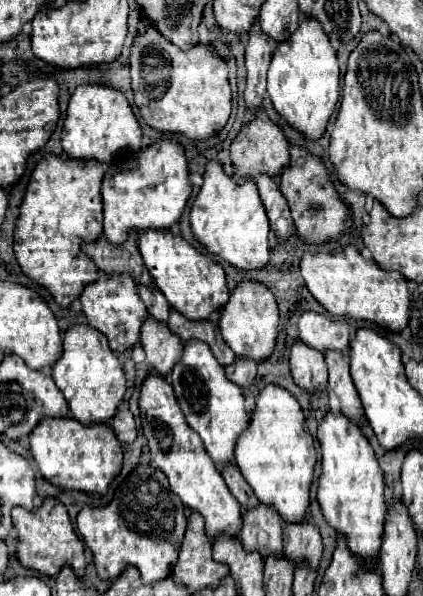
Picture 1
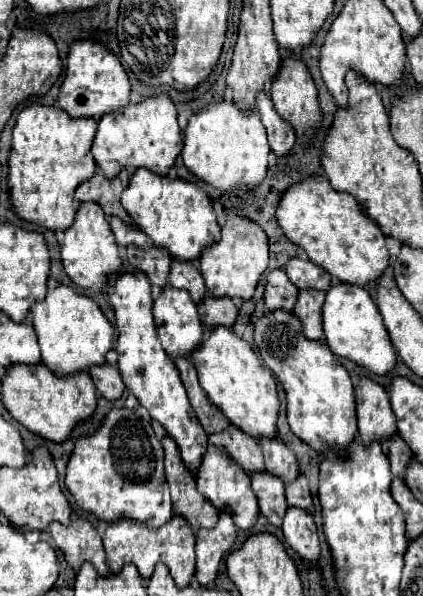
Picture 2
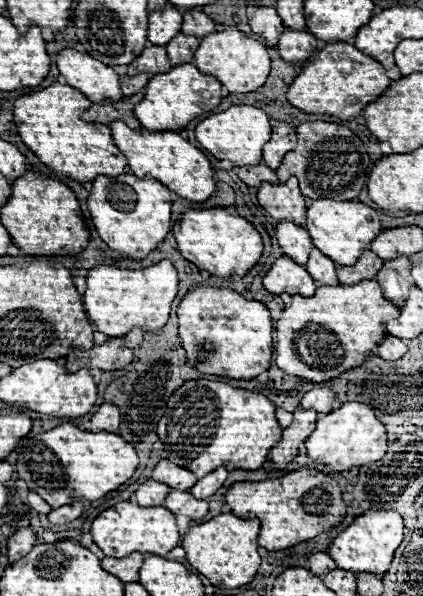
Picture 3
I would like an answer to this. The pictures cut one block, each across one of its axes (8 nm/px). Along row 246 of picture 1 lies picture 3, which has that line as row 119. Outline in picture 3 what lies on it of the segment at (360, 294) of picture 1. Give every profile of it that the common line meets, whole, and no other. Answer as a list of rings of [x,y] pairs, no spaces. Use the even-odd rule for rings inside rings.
[[[330,42],[302,66],[302,74],[294,78],[288,90],[288,102],[306,114],[328,114],[352,122],[370,102],[376,102],[388,86],[390,78],[382,64],[370,60],[370,56],[362,56],[352,44]]]

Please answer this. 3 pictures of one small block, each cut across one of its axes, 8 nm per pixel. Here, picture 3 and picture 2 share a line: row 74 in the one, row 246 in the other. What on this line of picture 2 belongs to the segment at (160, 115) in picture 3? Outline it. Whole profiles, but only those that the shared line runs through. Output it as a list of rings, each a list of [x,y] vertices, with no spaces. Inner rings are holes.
[[[142,168],[136,170],[128,188],[124,190],[122,206],[134,224],[150,236],[152,244],[168,250],[174,260],[198,260],[202,250],[216,244],[220,238],[220,226],[216,222],[212,202],[194,182],[162,178]]]

